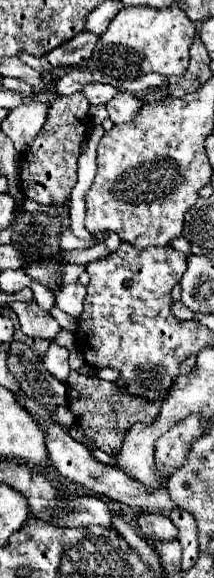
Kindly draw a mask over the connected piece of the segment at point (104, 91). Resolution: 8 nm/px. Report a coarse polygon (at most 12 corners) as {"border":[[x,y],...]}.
{"border":[[86,83],[90,103],[106,105],[118,89],[108,83]]}

